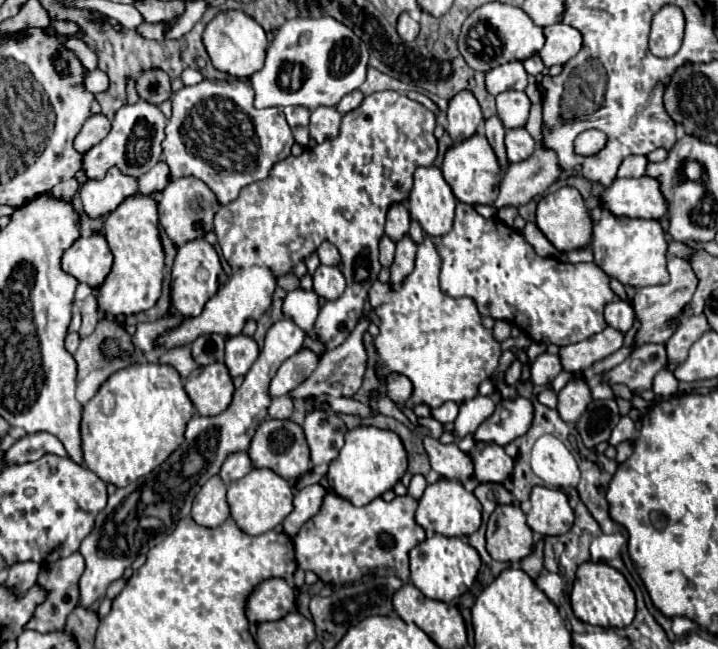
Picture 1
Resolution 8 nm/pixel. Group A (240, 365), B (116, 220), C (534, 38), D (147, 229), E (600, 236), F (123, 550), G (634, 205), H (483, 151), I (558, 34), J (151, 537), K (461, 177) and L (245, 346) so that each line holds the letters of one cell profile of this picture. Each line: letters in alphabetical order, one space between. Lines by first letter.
A L
B D
C
E
F J
G
H K
I

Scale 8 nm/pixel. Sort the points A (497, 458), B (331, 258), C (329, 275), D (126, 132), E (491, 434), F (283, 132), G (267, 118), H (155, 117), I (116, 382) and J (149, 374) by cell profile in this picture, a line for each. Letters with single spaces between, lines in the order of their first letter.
A
B
C
D H
E
F G
I J

